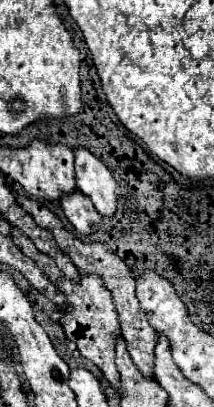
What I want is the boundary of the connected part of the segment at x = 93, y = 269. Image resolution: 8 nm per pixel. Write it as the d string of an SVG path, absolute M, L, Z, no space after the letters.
M17 196L17 202L29 210L35 218L35 222L47 230L51 230L55 242L57 242L57 248L69 256L73 260L73 264L81 270L81 274L97 274L103 278L103 286L111 292L111 298L117 306L117 312L119 312L119 324L121 324L121 330L123 330L123 338L127 342L127 350L133 358L133 364L139 368L139 372L147 378L155 378L155 372L153 372L153 366L155 366L155 356L153 356L153 350L155 350L155 344L157 344L157 332L149 326L147 322L147 316L145 312L141 310L139 306L139 300L135 296L135 280L129 272L129 268L125 266L125 262L121 258L117 258L113 252L109 252L105 248L105 244L99 244L99 242L79 242L77 238L73 238L73 234L65 232L61 220L47 208L43 208L39 202L35 200L29 200L27 196Z

